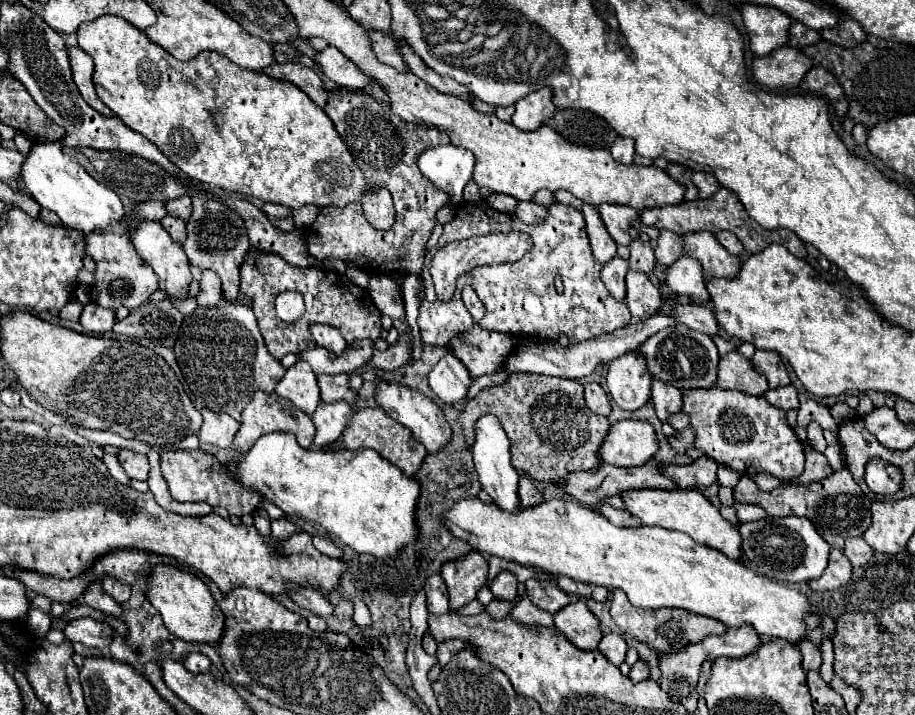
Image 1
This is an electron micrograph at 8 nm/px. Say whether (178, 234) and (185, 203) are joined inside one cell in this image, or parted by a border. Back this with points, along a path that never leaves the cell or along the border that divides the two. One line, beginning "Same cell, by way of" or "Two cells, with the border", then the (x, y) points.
Two cells, with the border (168, 215), (176, 215), (178, 218), (182, 218), (182, 220), (187, 221)

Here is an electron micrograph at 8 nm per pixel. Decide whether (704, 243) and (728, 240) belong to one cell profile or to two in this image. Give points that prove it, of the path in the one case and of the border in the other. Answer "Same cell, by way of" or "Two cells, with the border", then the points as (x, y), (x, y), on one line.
Two cells, with the border (716, 235), (718, 242), (720, 242), (720, 244), (724, 246), (726, 250), (728, 250), (728, 252), (731, 252), (736, 256), (741, 256), (742, 258)

